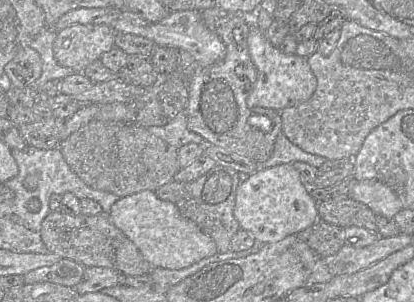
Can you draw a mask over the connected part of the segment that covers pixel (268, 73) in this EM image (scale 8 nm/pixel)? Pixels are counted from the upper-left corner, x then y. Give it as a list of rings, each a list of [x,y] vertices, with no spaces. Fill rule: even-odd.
[[[253,23],[247,42],[250,57],[257,71],[255,86],[247,98],[249,107],[272,108],[281,111],[306,102],[312,97],[316,90],[317,80],[308,64],[308,57],[283,53],[278,47],[272,45],[265,32]]]

